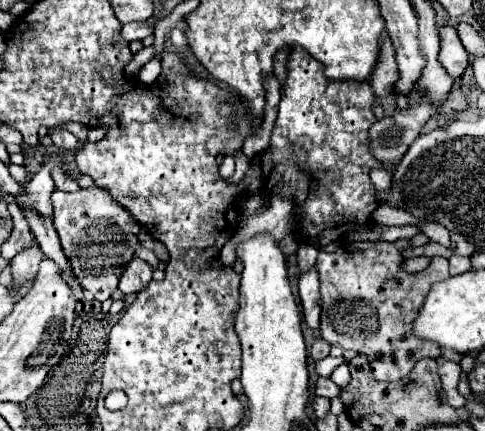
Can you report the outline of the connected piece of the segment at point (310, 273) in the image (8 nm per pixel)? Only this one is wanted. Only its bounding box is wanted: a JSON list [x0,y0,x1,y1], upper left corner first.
[300,266,320,328]

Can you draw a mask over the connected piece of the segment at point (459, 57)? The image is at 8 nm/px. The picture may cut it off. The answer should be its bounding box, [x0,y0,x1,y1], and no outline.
[440,26,468,78]

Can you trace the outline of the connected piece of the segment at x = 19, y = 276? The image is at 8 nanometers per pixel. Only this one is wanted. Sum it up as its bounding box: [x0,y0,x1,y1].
[12,242,42,280]

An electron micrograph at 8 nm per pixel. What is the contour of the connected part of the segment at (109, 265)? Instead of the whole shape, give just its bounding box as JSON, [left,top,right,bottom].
[54,188,138,302]

